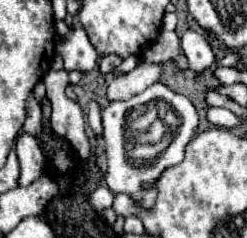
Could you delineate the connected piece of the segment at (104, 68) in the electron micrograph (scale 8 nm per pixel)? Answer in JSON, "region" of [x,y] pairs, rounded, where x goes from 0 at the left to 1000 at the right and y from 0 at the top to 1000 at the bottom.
{"region":[[[429,231],[429,239],[405,239],[405,307],[445,307],[445,298],[462,298],[470,282],[486,273],[486,239],[470,239],[470,231]]]}

